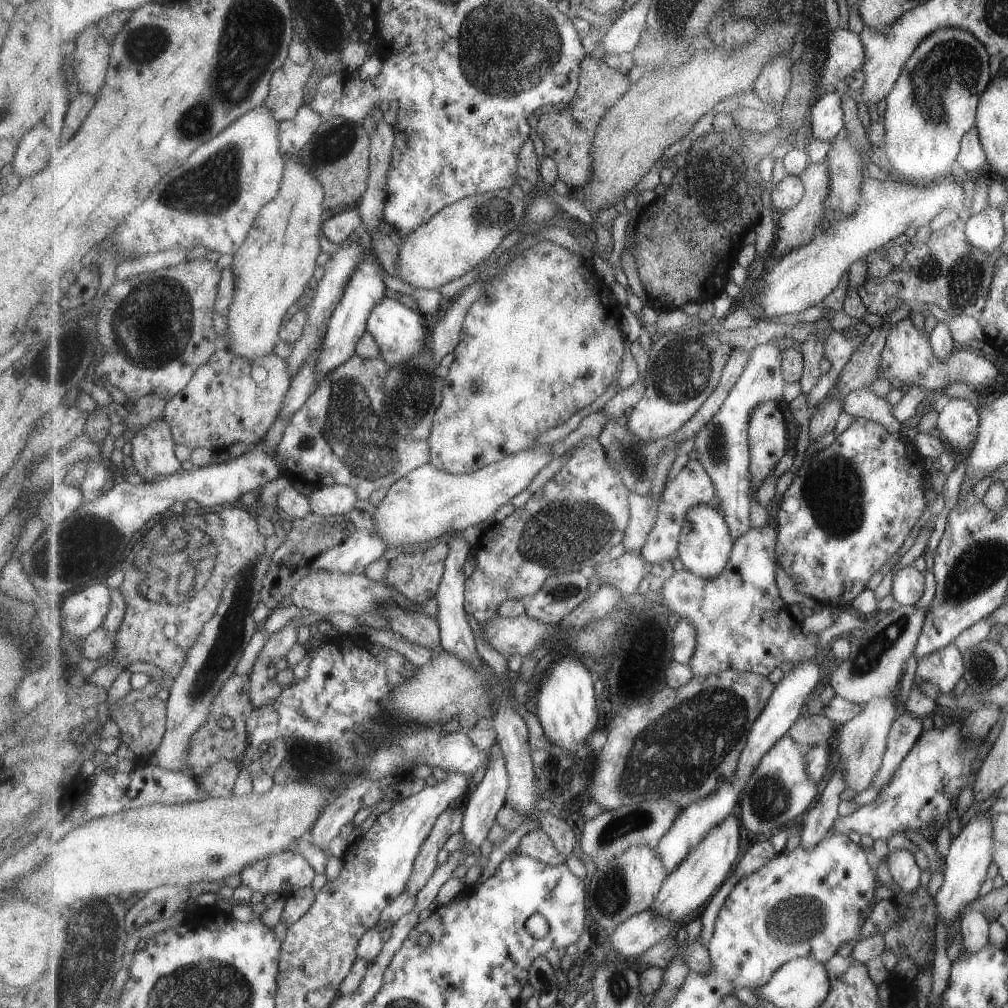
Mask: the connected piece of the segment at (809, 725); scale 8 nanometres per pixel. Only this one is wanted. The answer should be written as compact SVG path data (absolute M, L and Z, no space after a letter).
M813 714L813 716L803 717L795 721L788 730L788 735L806 748L815 745L824 746L835 728L835 723L825 715Z

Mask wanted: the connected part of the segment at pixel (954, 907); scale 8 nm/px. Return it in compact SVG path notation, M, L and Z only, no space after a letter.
M987 810L984 813L973 815L967 824L962 826L959 834L951 840L948 854L943 859L943 880L933 900L936 915L939 914L945 920L946 933L963 907L977 897L977 891L986 879L985 872L991 862L992 822Z

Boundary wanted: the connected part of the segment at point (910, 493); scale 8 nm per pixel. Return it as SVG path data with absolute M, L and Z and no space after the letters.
M854 418L852 423L845 429L835 440L823 450L807 456L790 484L789 488L784 492L780 509L778 510L777 522L779 522L780 536L778 537L778 560L779 566L785 570L789 578L792 579L796 590L801 594L806 594L822 606L831 606L835 609L843 605L853 602L853 598L865 588L865 582L869 580L869 576L879 570L879 566L893 554L897 552L897 548L903 544L903 540L907 538L909 530L915 526L915 522L919 520L919 516L923 514L923 466L921 462L917 462L917 452L911 448L909 442L899 440L897 435L887 432L887 429L878 422L868 421L864 418Z

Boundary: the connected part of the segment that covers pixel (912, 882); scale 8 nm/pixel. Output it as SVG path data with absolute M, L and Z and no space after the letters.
M905 849L890 850L886 856L887 868L892 879L903 892L911 892L915 887L920 885L920 870L915 865L913 855Z

